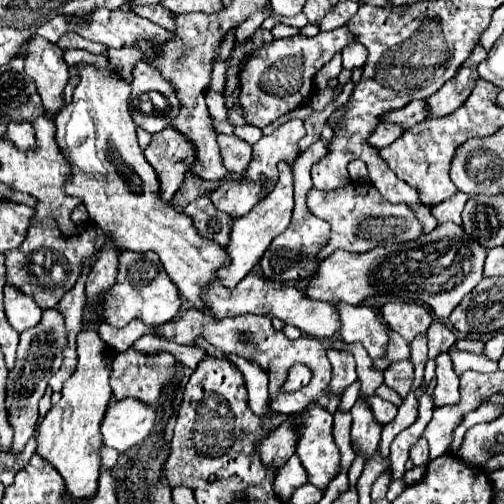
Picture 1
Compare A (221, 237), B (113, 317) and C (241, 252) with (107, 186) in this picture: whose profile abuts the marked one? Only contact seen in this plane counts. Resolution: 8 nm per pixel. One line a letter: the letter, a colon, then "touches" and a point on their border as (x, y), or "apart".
A: touches (199, 231)
B: touches (163, 267)
C: touches (223, 266)

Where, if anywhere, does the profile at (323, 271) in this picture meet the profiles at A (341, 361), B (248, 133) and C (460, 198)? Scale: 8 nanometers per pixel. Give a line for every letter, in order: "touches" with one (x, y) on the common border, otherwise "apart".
A: apart
B: apart
C: touches (450, 221)

